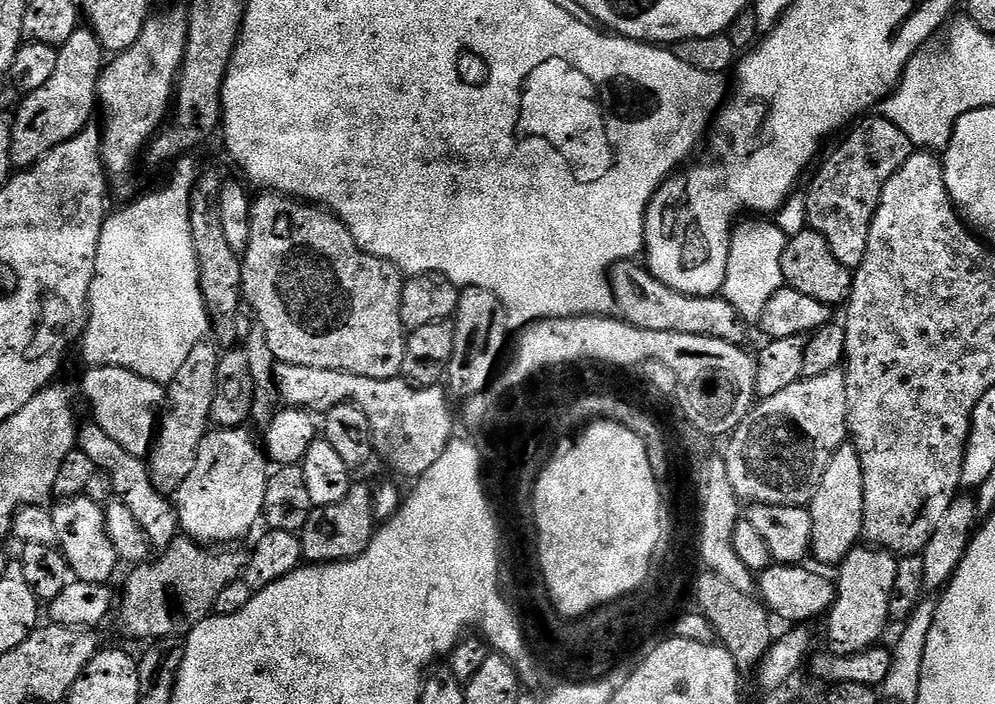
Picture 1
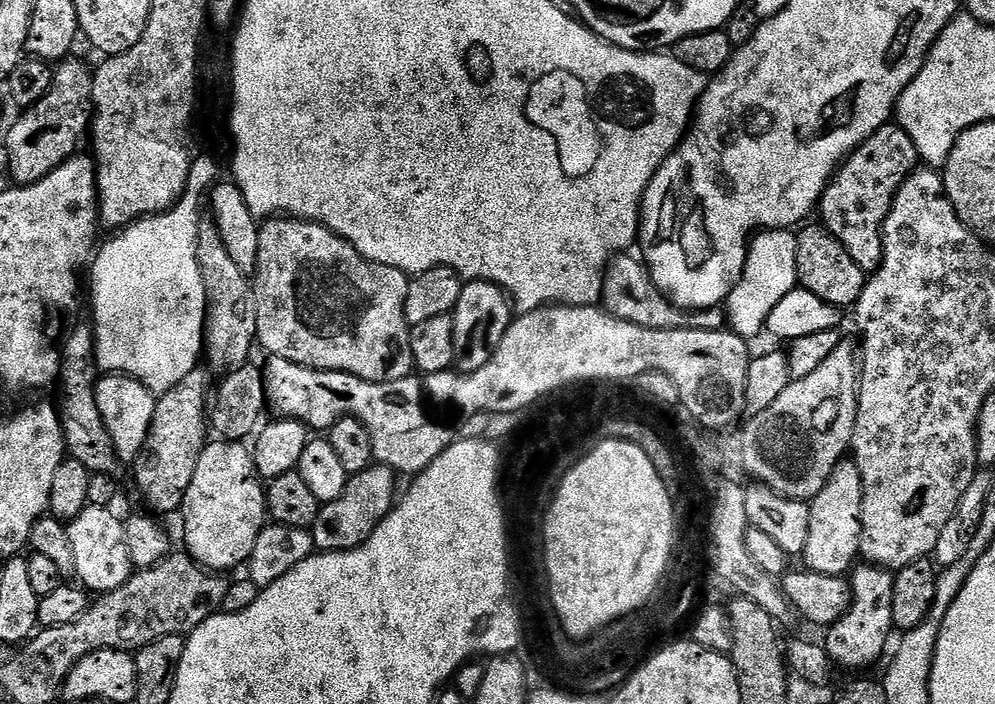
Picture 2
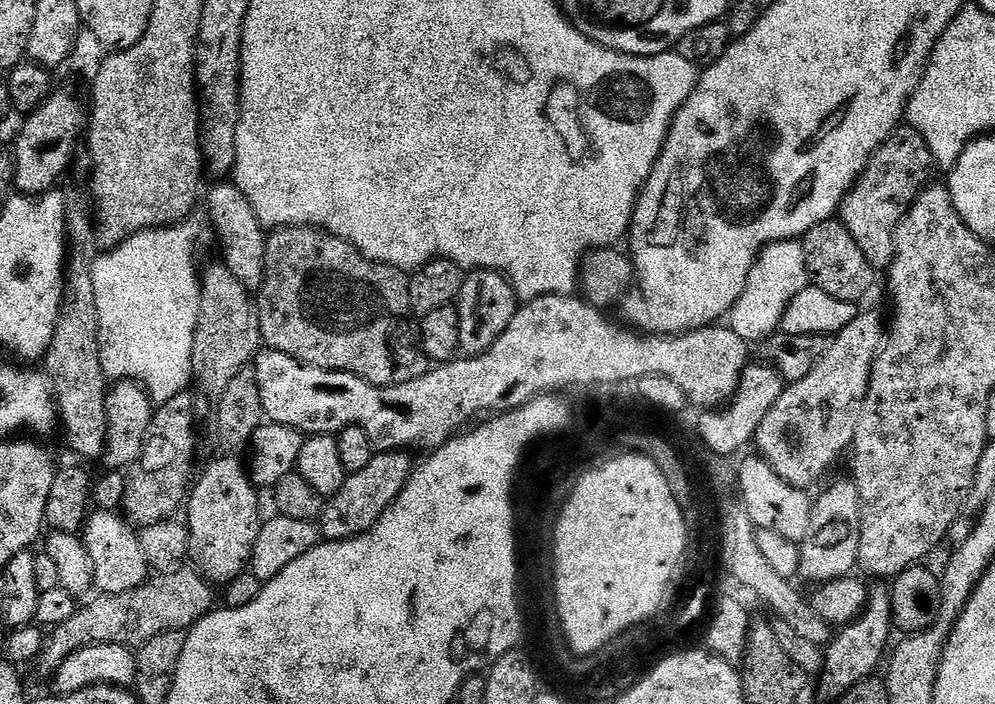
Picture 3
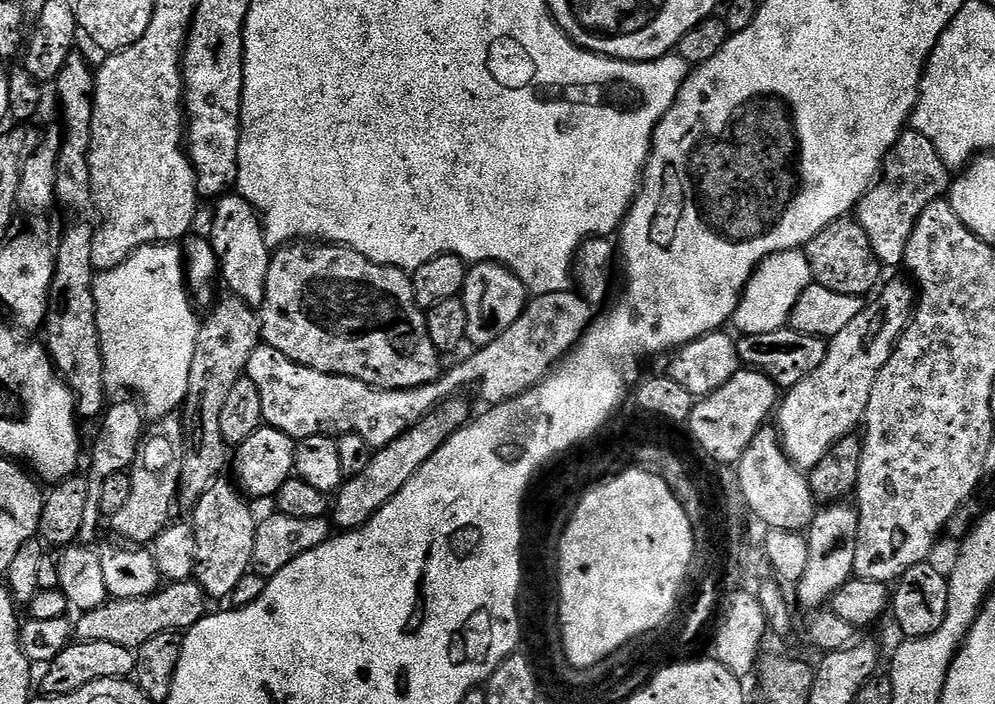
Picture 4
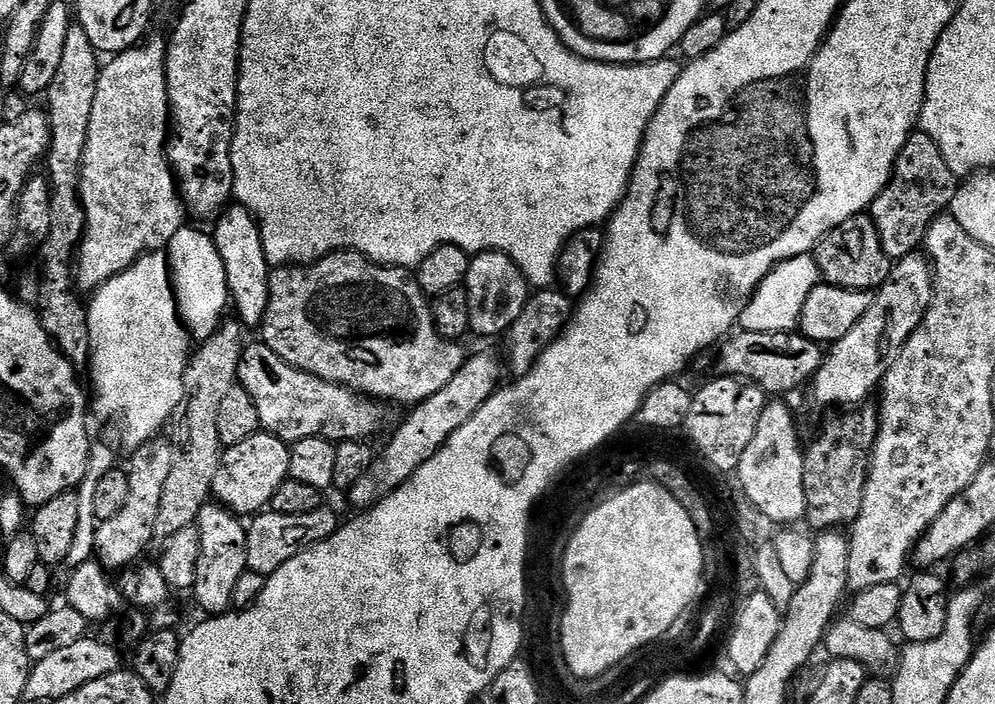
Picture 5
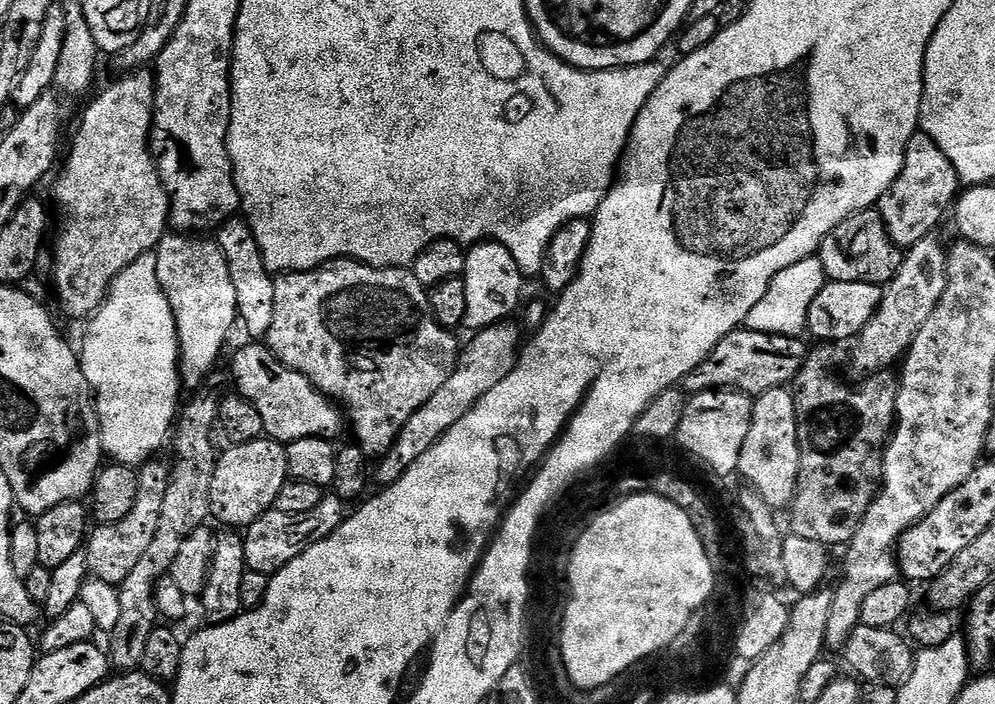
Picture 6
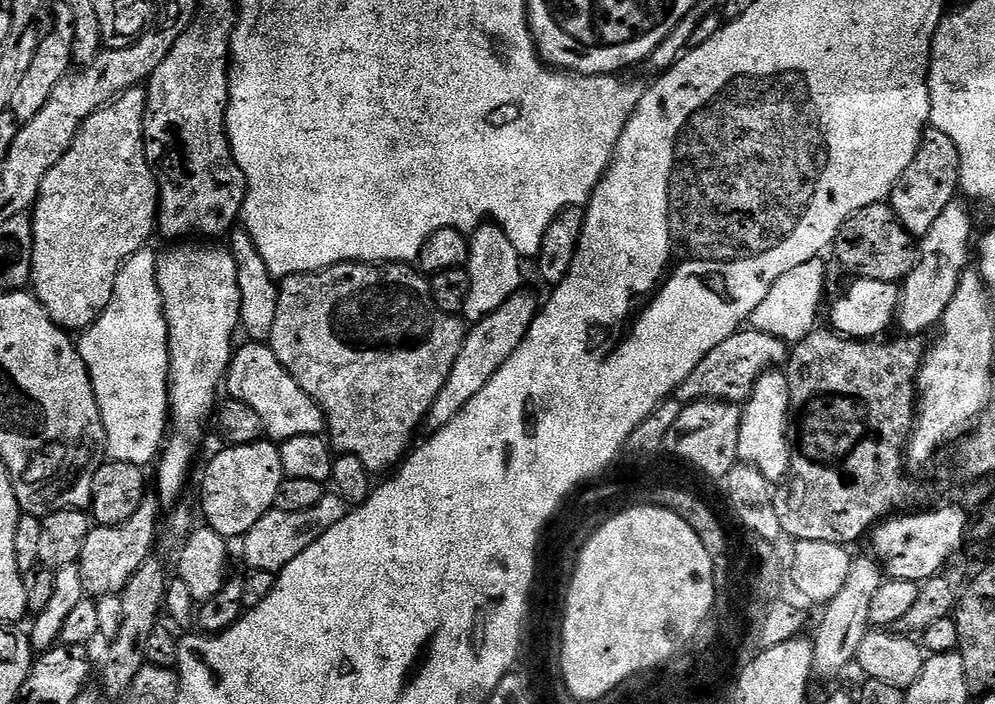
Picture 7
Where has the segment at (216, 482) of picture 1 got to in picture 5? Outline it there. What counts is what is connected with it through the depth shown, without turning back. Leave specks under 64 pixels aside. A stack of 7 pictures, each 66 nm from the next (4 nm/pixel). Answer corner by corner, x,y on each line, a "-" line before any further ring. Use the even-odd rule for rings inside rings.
210,502
200,511
195,525
200,535
200,554
198,556
198,574
191,588
196,595
200,608
209,617
225,615
232,608
234,586
238,578
248,571
246,558
246,538
248,530
245,521
219,502

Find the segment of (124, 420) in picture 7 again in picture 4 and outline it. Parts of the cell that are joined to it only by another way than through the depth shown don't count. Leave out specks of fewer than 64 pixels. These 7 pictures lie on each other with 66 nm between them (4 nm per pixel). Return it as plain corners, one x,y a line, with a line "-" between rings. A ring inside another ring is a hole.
172,242
147,244
118,266
103,269
95,277
92,289
96,299
105,385
109,389
129,388
149,421
158,422
164,416
173,415
183,405
190,386
190,361
194,358
200,329
197,309
186,287
186,265
181,249

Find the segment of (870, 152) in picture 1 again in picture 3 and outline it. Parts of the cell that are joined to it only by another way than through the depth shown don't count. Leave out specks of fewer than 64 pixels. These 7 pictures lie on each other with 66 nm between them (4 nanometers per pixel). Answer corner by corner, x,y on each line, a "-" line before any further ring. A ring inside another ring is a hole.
901,126
895,128
868,159
864,172
844,195
838,207
838,219
858,244
873,270
887,270
894,258
894,234
898,222
908,213
908,205
929,187
934,173
934,161
926,138
918,130

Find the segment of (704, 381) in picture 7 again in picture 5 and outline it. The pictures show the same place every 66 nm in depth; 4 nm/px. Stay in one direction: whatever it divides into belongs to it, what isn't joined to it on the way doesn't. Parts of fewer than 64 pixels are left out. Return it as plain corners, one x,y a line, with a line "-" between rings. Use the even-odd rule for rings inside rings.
743,330
729,335
719,345
720,357
716,364
725,376
735,376
757,384
766,394
784,398
787,392
809,383
817,370
824,364
825,349
815,340
806,338
798,330
780,333
752,333

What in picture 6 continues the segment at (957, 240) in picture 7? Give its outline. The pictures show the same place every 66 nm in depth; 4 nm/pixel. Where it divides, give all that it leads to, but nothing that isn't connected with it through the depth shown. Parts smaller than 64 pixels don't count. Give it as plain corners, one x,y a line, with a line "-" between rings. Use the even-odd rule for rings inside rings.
935,235
922,238
904,252
898,274
883,289
884,297
870,322
855,337
852,348
852,368
859,374
882,372
897,363
912,345
912,339
926,326
926,318
934,314
934,306
942,298
948,281
948,248
936,241
-
856,344
856,345
855,345
-
897,359
897,360
896,360
-
896,360
896,361
895,361

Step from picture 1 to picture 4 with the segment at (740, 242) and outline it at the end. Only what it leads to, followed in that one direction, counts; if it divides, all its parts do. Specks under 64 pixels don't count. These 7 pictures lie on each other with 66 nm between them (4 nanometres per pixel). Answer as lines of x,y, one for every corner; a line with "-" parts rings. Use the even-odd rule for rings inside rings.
801,249
780,251
778,254
768,256
756,268
740,297
732,319
733,326
735,325
738,330
737,333
746,336
766,334
785,327
791,319
798,298
811,283
813,278
808,257

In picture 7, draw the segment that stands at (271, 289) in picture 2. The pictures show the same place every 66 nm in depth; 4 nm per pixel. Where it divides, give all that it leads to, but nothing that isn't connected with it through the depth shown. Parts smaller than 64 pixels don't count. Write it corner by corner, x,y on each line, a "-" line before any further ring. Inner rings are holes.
404,262
335,264
323,268
321,272
285,276
279,281
278,287
278,315
274,318
274,330
267,341
274,358
282,362
282,366
294,378
294,382
298,382
298,386
302,386
302,390
306,390
306,394
310,394
312,401
324,411
326,439
339,455
360,459
362,466
366,466
370,473
391,473
409,455
416,431
419,430
420,424
422,428
427,421
430,406
434,406
434,398
438,398
438,390
446,386
446,378
450,378
450,370
454,370
454,362
464,345
465,321
459,315
443,312
432,300
429,281
415,267

